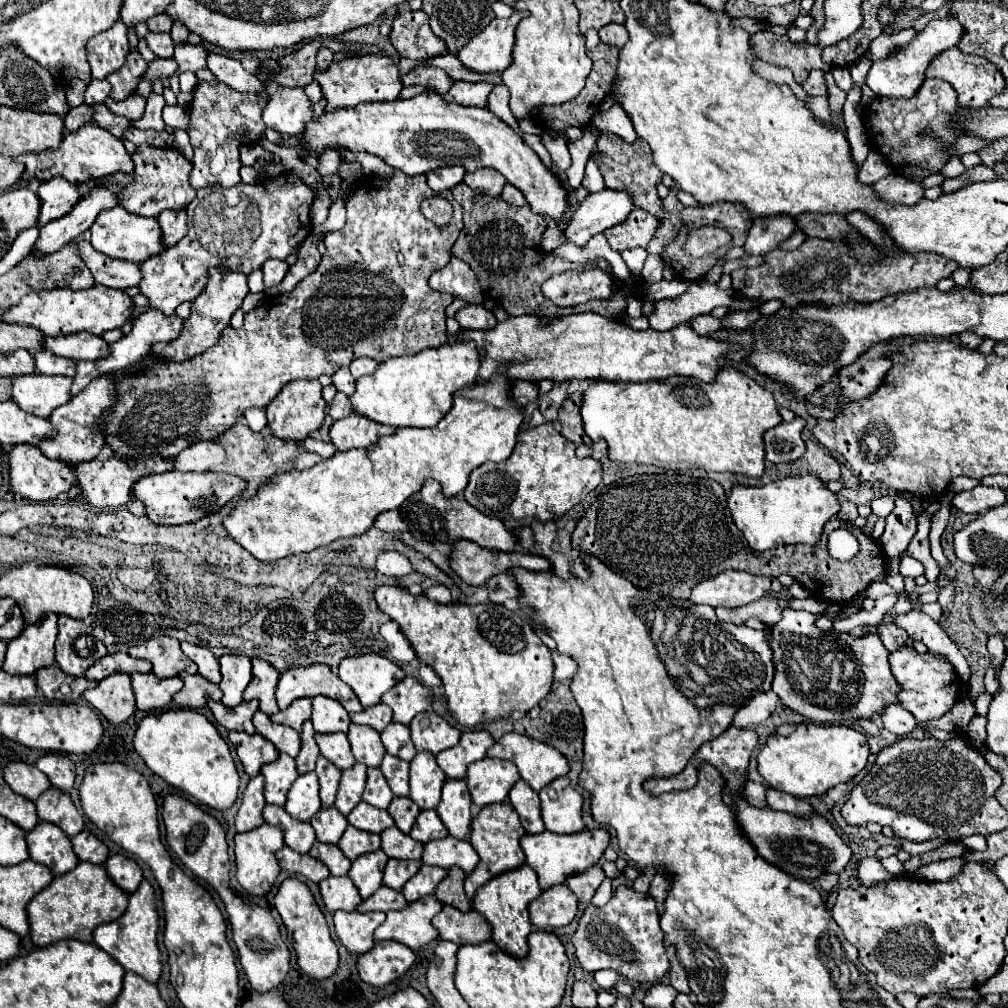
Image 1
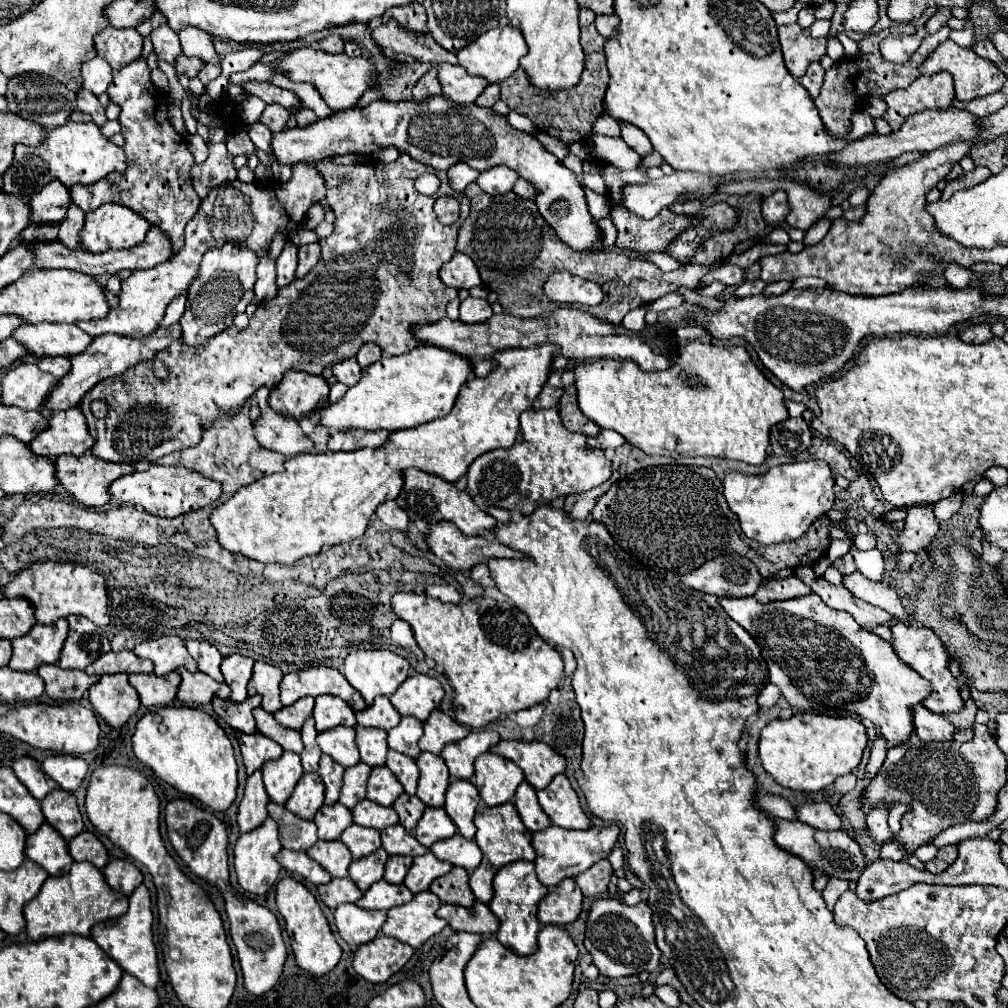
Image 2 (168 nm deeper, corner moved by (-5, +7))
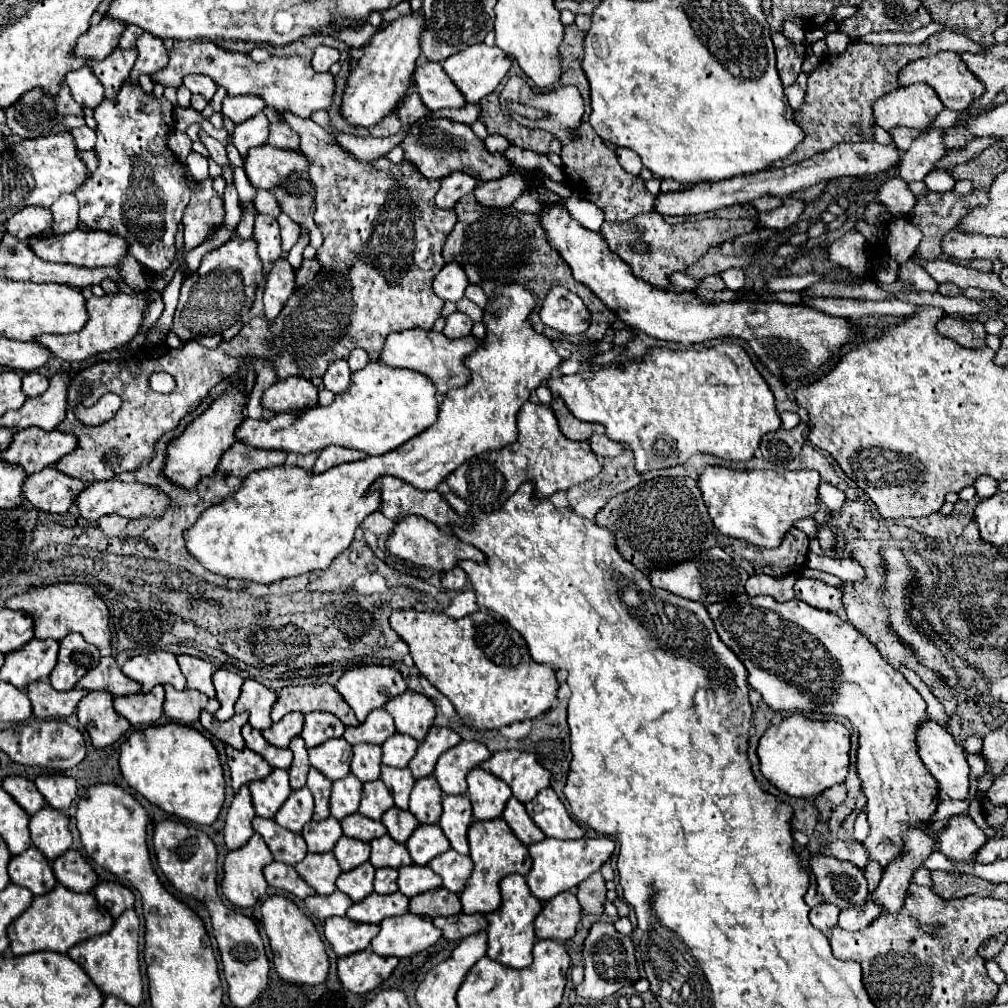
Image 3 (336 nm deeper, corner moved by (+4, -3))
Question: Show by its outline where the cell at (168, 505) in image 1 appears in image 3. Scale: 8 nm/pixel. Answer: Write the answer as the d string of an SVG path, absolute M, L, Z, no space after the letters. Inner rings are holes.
M104 480L104 482L94 482L88 484L76 498L74 504L78 508L78 514L90 522L98 520L104 514L118 514L124 516L128 520L140 518L140 516L152 516L152 518L160 518L160 514L168 508L168 498L164 498L164 494L156 494L156 490L152 490L150 486L144 484L126 484L120 480Z

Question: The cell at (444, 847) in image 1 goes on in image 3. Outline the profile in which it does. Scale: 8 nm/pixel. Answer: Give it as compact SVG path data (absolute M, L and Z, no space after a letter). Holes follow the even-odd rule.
M448 850L440 856L436 856L434 860L428 862L428 866L442 878L444 888L454 894L462 894L472 870L474 870L470 856L460 856L454 850Z

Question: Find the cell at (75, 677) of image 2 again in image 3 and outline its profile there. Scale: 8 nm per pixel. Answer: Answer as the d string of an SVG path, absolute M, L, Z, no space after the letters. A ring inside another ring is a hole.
M38 680L32 682L26 690L30 702L32 702L32 714L34 718L40 720L58 720L58 718L68 718L78 702L84 698L84 694L88 694L88 690L68 690L68 692L56 692L52 690L50 682L46 680Z

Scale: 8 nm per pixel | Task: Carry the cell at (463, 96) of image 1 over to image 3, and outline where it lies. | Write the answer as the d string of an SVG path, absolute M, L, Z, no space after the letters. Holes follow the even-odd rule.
M426 62L414 70L414 82L424 106L434 112L442 108L462 108L464 98L456 94L456 86L448 82L440 62Z

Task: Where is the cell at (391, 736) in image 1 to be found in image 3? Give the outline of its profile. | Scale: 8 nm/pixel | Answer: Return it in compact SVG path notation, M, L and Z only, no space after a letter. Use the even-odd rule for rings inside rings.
M392 734L388 742L382 744L382 762L392 768L406 768L418 750L418 742L406 734Z

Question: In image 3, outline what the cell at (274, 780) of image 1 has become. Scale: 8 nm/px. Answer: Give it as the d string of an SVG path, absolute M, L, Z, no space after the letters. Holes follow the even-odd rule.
M272 770L268 778L260 782L250 782L248 788L252 794L256 816L260 818L274 818L274 814L280 810L280 806L292 792L286 770Z

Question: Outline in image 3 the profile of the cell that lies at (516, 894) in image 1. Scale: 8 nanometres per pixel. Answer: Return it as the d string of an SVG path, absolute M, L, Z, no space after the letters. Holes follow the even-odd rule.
M510 874L500 882L502 906L484 918L488 920L488 958L510 966L510 968L526 968L532 964L532 948L536 942L534 936L534 918L542 910L542 902L530 894L526 878L520 874Z

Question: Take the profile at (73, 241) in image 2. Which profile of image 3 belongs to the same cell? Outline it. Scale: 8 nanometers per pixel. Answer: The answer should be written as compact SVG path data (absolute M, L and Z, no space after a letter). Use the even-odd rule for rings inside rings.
M62 194L52 206L50 212L54 216L54 234L64 234L74 230L78 224L78 202L74 194Z

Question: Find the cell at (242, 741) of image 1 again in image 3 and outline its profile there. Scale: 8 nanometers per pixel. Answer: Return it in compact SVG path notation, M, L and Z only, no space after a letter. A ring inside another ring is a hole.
M226 746L226 754L228 754L228 768L234 792L238 792L240 786L244 784L250 784L254 780L264 780L272 772L272 768L264 762L264 758L252 754L252 750L248 748L236 750L232 746Z

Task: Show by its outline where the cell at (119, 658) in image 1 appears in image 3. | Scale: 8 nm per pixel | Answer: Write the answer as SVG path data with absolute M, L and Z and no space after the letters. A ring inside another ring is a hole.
M106 656L100 660L100 664L90 670L78 684L76 688L86 688L86 690L104 690L110 692L112 696L130 696L140 692L140 684L132 682L126 678L118 666L118 662L112 656Z

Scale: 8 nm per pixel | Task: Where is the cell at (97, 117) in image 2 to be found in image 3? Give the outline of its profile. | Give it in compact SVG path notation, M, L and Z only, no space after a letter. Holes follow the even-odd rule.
M66 84L60 86L58 94L54 96L54 102L56 102L56 112L60 116L68 116L68 114L72 114L72 116L84 116L82 106L78 102L74 102L74 98L70 98L70 90L68 90Z

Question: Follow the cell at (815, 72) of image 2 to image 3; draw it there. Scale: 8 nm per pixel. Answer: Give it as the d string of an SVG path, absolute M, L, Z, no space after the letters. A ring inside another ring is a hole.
M800 72L798 78L796 78L796 82L794 82L792 86L786 88L788 102L790 102L790 106L792 106L794 110L798 110L798 108L802 106L802 102L804 102L804 94L806 94L806 78L808 78L808 76L806 76L804 72Z

